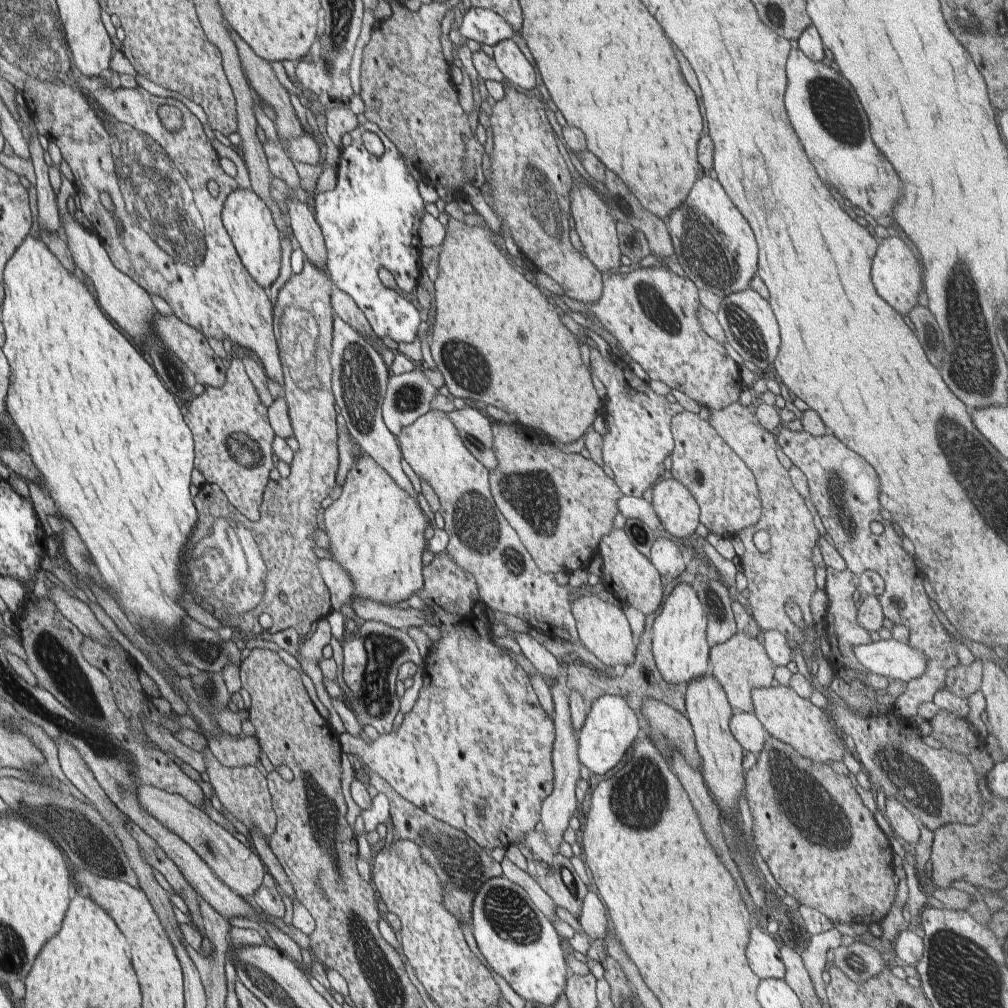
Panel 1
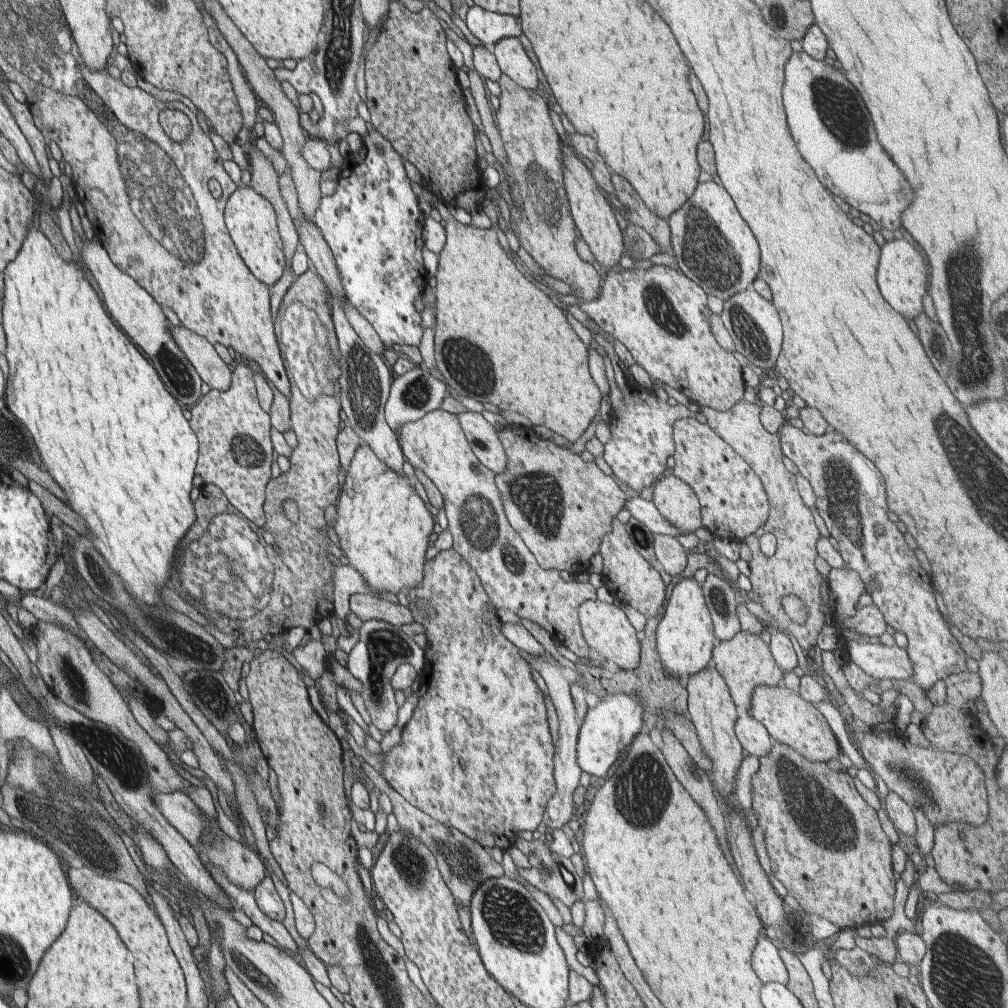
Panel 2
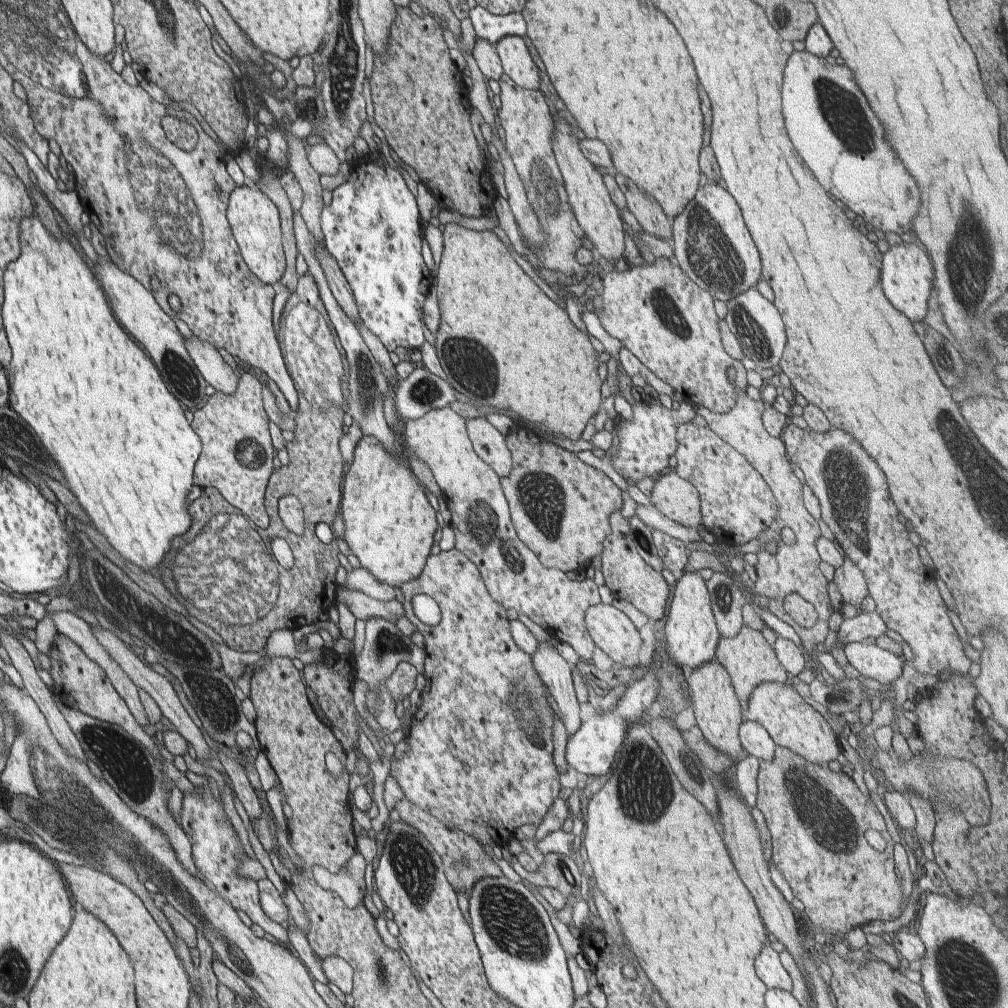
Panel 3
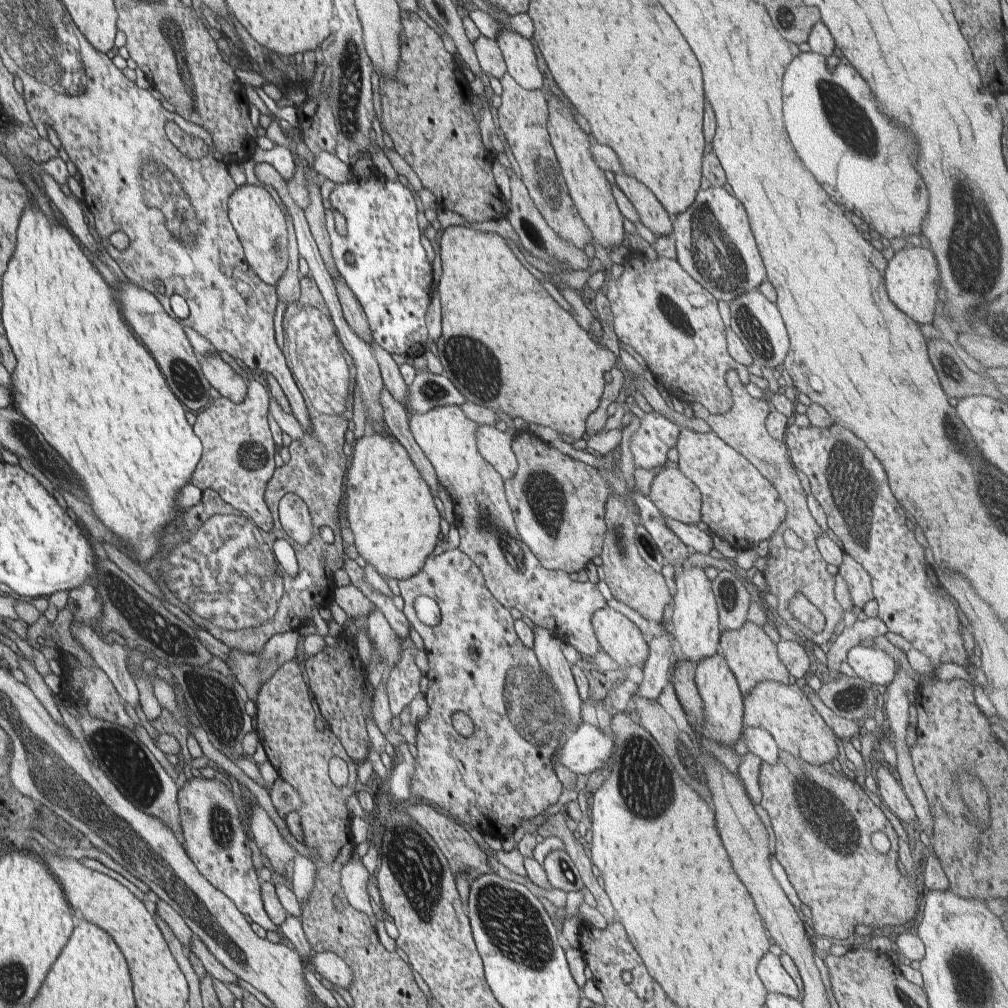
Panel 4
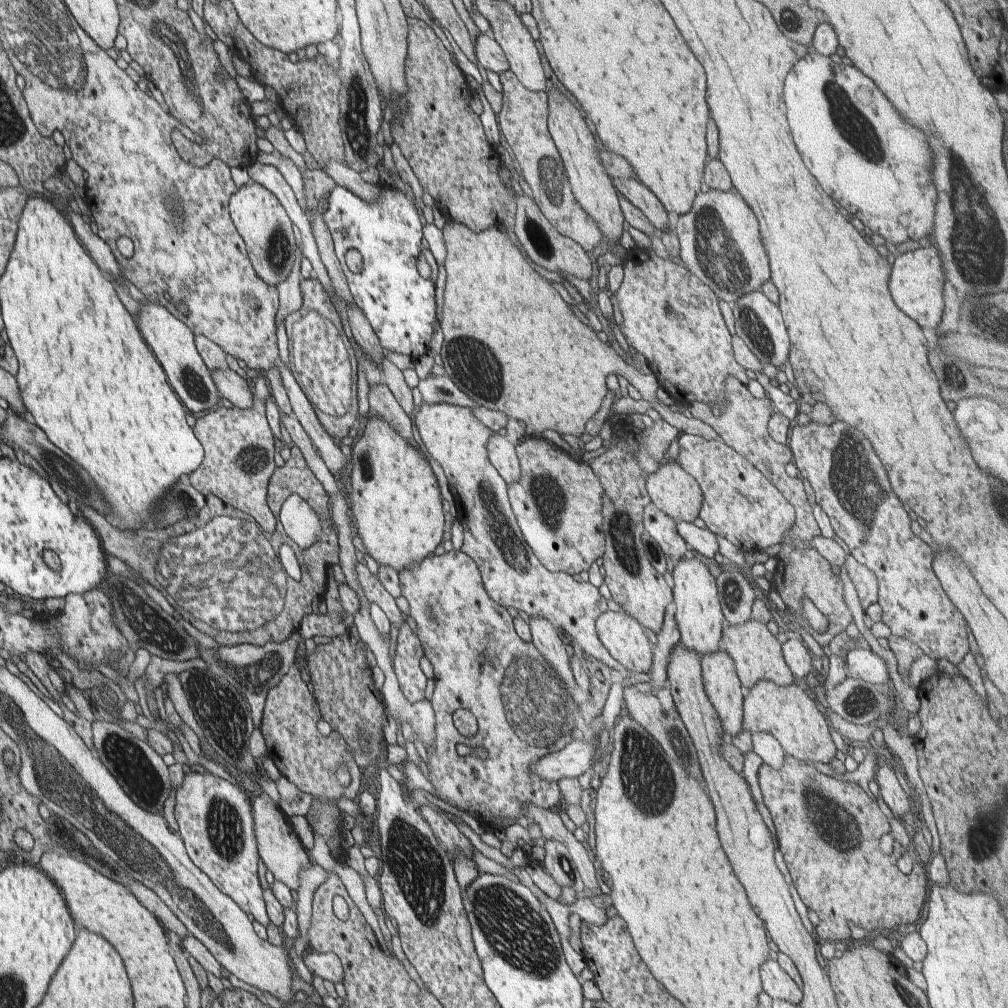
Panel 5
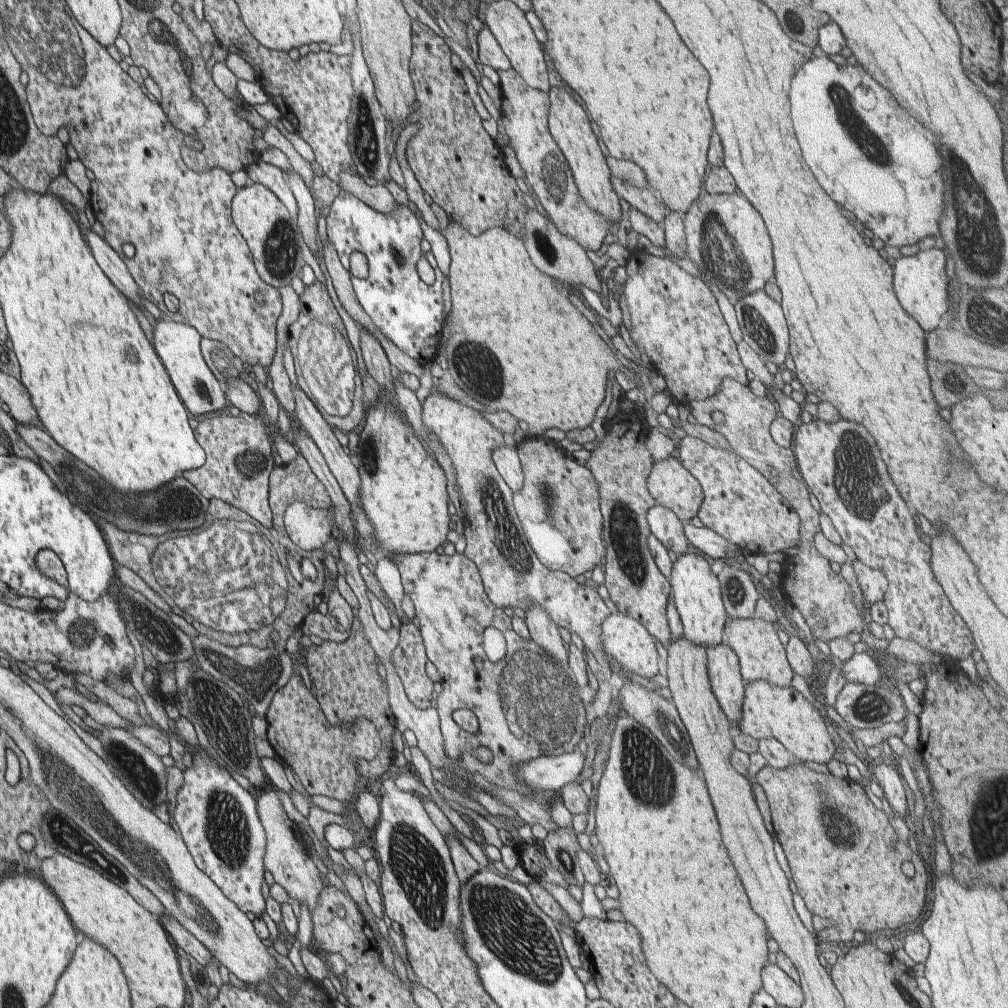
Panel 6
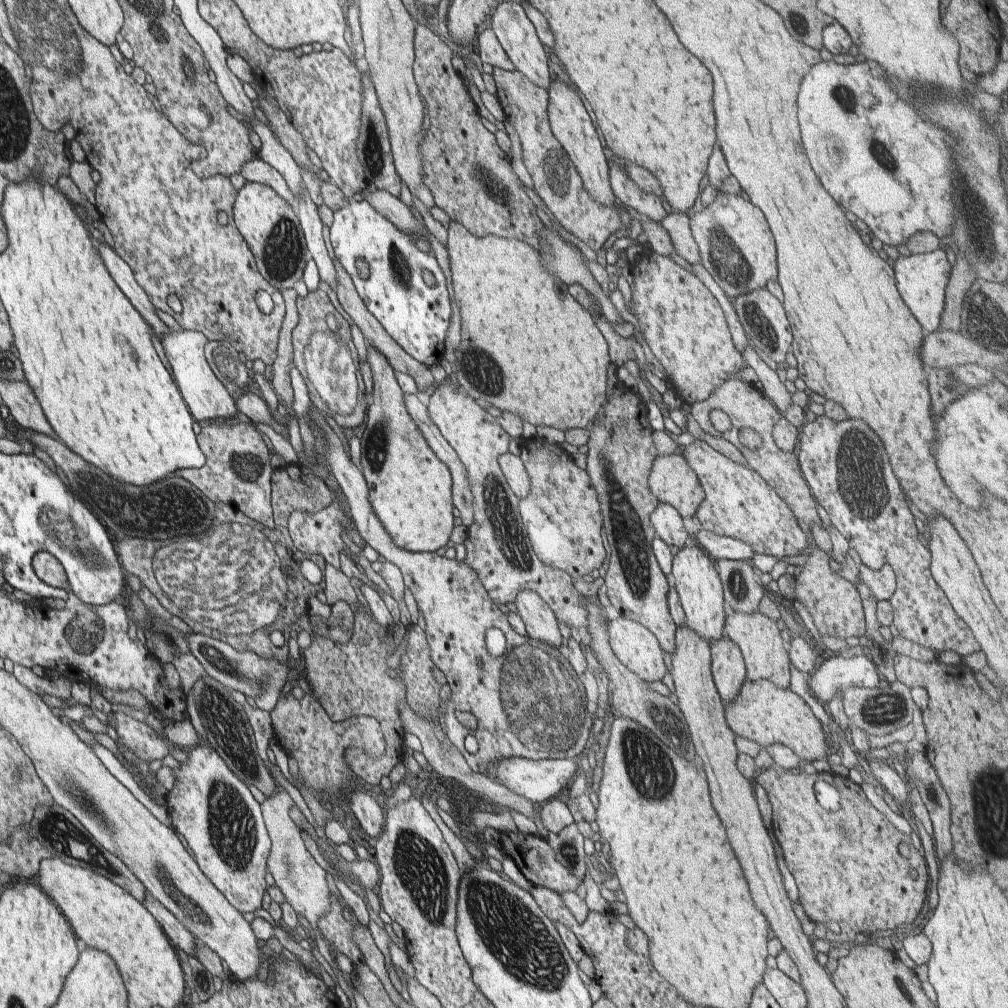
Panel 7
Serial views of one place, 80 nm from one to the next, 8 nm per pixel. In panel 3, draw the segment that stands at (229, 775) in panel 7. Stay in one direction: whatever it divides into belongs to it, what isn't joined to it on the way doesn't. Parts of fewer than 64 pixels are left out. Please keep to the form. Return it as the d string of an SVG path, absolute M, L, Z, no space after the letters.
M208 785L196 787L192 794L185 794L181 810L181 827L189 836L194 864L196 864L202 880L210 884L217 894L228 901L235 910L242 910L253 924L257 924L266 934L271 934L276 938L280 945L286 946L290 943L285 924L276 924L262 910L257 882L238 874L240 858L244 856L245 850L232 822L224 811L223 802L218 802L212 796L212 790Z

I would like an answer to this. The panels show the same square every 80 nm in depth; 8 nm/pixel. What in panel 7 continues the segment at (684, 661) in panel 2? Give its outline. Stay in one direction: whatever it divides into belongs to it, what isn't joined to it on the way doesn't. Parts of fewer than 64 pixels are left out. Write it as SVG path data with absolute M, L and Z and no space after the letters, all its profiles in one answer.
M683 546L676 556L673 556L672 574L679 601L682 603L687 618L686 625L709 641L721 639L725 632L727 608L723 584L714 567L714 560L698 546Z

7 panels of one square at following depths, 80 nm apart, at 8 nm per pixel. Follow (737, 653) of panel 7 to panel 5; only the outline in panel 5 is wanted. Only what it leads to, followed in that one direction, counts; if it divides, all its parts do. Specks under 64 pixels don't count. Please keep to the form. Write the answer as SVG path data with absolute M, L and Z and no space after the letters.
M720 647L716 652L702 655L701 667L705 691L718 713L726 736L731 740L743 731L743 698L745 696L745 690L735 669L735 662L724 648Z

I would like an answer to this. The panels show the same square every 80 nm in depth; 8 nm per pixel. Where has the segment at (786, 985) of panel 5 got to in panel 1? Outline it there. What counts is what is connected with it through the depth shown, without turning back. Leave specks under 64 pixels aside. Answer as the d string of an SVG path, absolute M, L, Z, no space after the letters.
M757 925L750 928L746 958L750 969L759 980L785 979L785 966L780 956L779 940Z

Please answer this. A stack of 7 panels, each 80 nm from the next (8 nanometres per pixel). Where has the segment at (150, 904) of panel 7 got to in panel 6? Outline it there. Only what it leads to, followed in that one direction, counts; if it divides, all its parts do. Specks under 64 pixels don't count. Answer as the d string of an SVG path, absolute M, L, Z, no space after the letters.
M164 913L161 919L172 935L172 940L176 941L185 955L195 958L204 967L212 960L212 953L172 915Z

